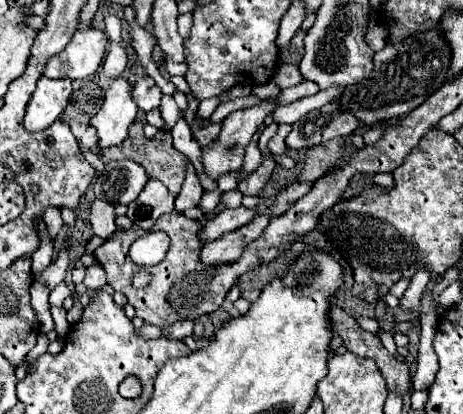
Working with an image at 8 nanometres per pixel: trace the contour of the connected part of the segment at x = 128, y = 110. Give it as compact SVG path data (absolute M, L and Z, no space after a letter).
M116 78L112 86L106 90L102 108L90 120L98 134L98 156L102 154L102 150L120 146L128 138L128 128L134 122L136 112L138 106L130 96L130 84L124 78Z

